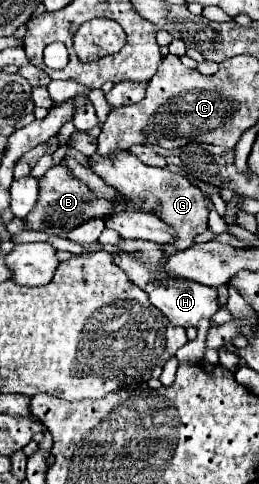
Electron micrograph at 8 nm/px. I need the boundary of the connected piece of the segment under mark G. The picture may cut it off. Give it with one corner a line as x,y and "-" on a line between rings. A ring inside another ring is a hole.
127,150
113,152
111,156
101,156
101,154
95,152
89,158
89,166
97,176
101,176
119,194
125,194
125,196
147,196
147,192
155,192
155,196
159,196
159,212
157,212
157,216
177,232
175,248
179,248
179,250
189,248
193,244
193,238
197,234
201,234
203,230
207,230
209,204
207,204
203,192
197,186
193,186
185,176
175,174
169,168
145,166
139,158
135,158

